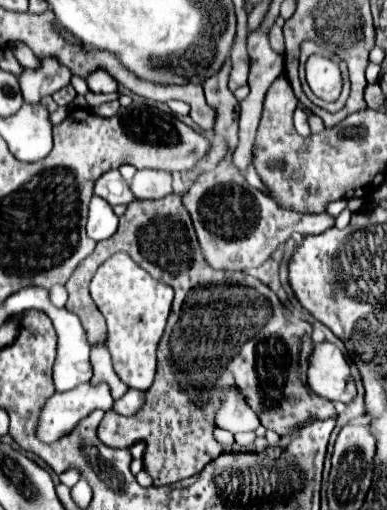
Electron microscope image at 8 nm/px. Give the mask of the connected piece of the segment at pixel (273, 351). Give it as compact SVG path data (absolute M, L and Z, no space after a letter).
M176 192L164 196L162 200L132 202L126 208L124 216L120 216L120 226L116 234L110 240L98 242L94 252L78 264L78 268L66 282L66 290L70 296L66 308L80 318L82 326L86 328L90 346L96 346L106 338L107 326L104 316L100 314L94 300L90 298L88 284L94 272L98 270L98 266L116 252L126 252L130 258L136 260L140 268L144 268L154 278L170 284L176 292L168 326L158 348L158 370L156 370L154 386L146 392L146 406L132 418L118 418L116 412L106 412L98 426L98 438L110 448L132 446L138 440L146 440L144 470L152 476L154 486L166 486L184 480L188 476L194 476L212 458L220 456L226 450L222 444L214 440L212 436L214 420L210 420L210 412L218 408L220 404L218 394L222 394L224 388L236 386L238 392L244 394L248 406L258 414L260 424L268 424L268 430L274 430L280 436L292 428L298 428L300 424L306 424L308 420L326 420L336 416L334 404L314 394L300 378L298 362L308 362L308 358L314 352L310 322L298 320L278 300L278 296L260 280L244 272L218 272L206 266L206 262L202 260L202 252L198 248L190 214L182 202L182 194Z

